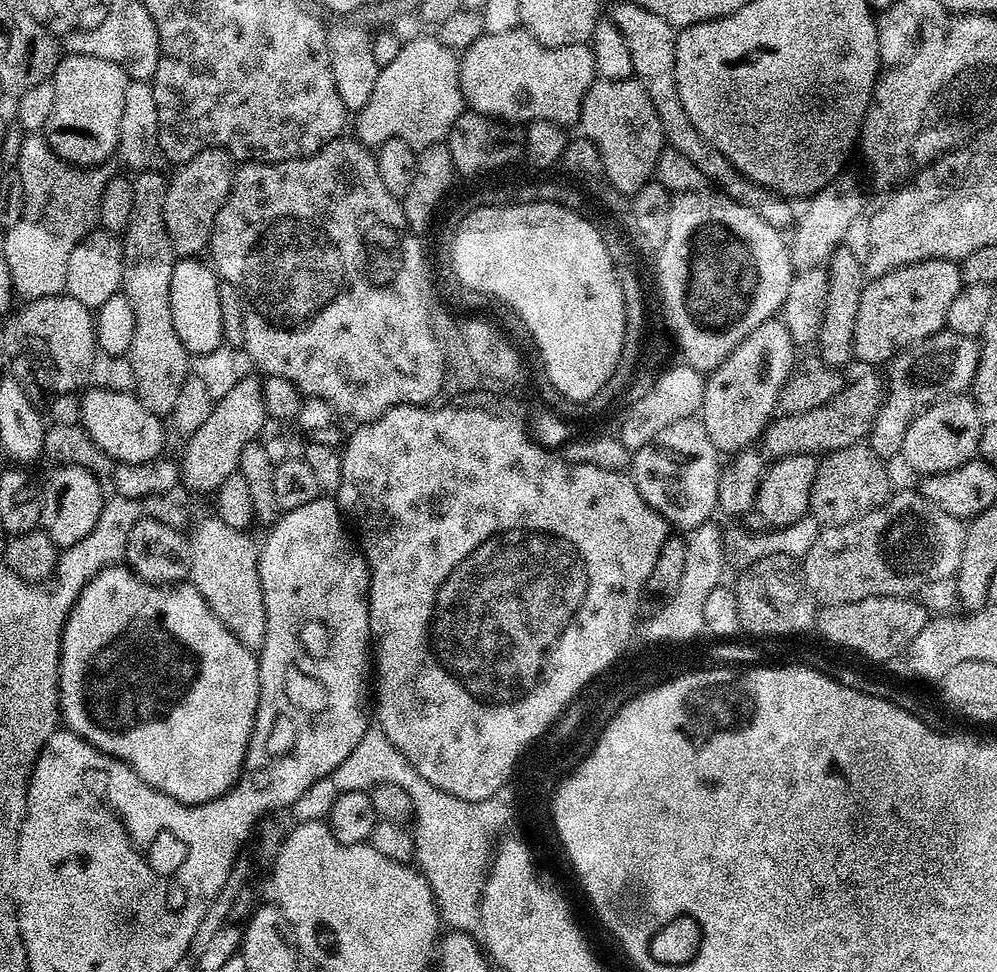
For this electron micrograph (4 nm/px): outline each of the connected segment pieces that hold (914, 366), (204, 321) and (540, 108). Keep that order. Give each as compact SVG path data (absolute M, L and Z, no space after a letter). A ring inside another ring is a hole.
M945 330L896 353L896 389L889 396L887 393L886 399L880 405L880 413L866 437L866 443L875 456L899 457L906 430L925 408L938 400L947 400L949 396L958 396L969 391L968 387L977 379L980 366L981 345L975 343L977 341L973 337Z
M180 258L170 274L170 315L174 317L174 331L193 357L210 354L210 350L221 347L222 311L218 300L220 280L217 273L200 258Z
M519 26L508 32L489 32L478 37L469 48L463 49L459 62L460 89L465 105L481 116L499 118L501 121L545 120L561 126L575 125L580 118L582 102L593 80L597 79L594 54L588 44L547 48Z

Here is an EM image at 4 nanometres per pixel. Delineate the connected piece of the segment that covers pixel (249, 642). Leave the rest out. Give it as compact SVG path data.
M209 518L190 536L190 570L188 580L202 594L214 614L252 652L259 653L266 638L266 606L258 574L260 549L243 528L226 526L226 522Z

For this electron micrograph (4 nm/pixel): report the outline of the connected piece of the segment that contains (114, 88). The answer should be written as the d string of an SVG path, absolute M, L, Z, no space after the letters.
M68 54L61 59L60 65L52 73L50 83L54 86L54 111L50 113L48 126L46 129L46 139L48 145L52 147L52 152L59 160L65 160L67 164L75 164L78 168L94 168L97 166L107 165L108 159L117 155L116 147L118 146L118 126L122 126L122 105L126 99L126 86L130 77L124 73L122 66L114 62L106 62L106 58L90 58L86 54Z

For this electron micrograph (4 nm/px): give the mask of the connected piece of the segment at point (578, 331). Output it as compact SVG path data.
M504 204L500 207L478 208L470 212L467 217L452 232L451 275L460 279L467 291L481 296L493 296L505 304L504 308L513 312L525 326L527 335L536 343L540 351L540 360L544 363L543 374L546 380L557 389L567 401L583 402L594 397L602 386L614 374L620 364L620 355L624 345L624 331L626 330L626 314L624 313L624 299L620 289L618 268L615 268L614 258L608 253L605 237L600 237L600 232L579 212L571 212L562 206L552 204Z

